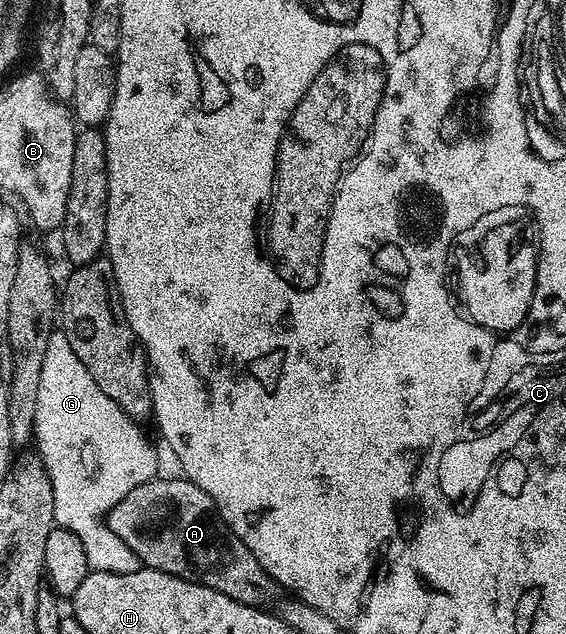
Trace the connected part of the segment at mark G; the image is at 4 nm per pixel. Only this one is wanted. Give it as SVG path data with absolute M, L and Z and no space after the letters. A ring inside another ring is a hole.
M56 329L48 337L44 366L40 368L40 389L36 405L33 438L38 439L37 454L41 455L52 481L54 523L80 537L91 571L136 573L140 564L132 549L118 547L118 540L105 525L109 511L130 488L130 428L136 420L84 369L84 361L72 353L68 337Z

